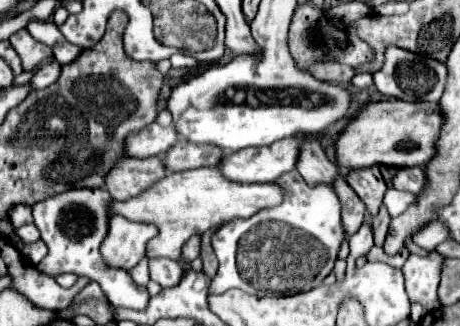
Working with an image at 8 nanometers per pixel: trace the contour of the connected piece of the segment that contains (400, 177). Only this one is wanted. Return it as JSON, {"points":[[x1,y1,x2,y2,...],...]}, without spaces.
{"points":[[421,167,399,169,397,175,393,177,393,187,399,189,399,191,419,195,421,193]]}

